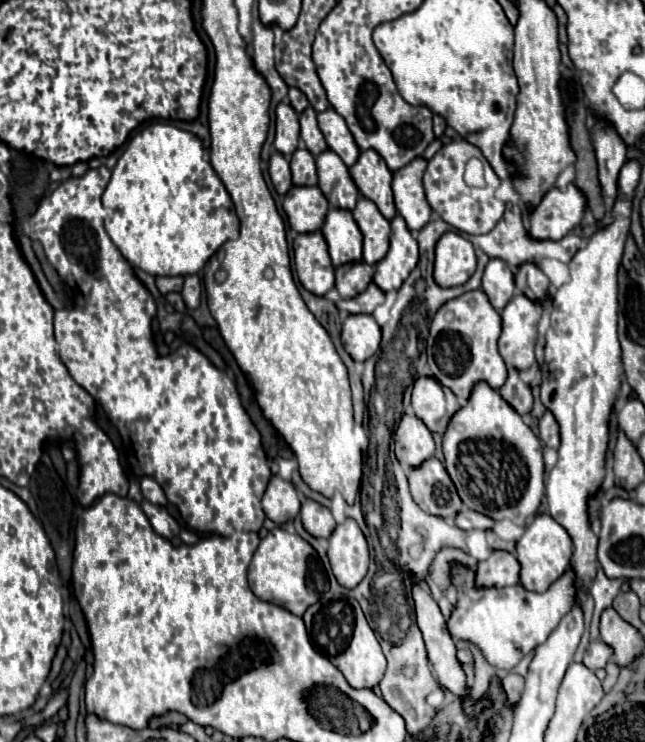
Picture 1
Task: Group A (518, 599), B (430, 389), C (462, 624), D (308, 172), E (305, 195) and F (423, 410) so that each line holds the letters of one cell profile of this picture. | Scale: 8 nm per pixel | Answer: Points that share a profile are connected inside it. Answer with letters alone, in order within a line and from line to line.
A C
B F
D
E

